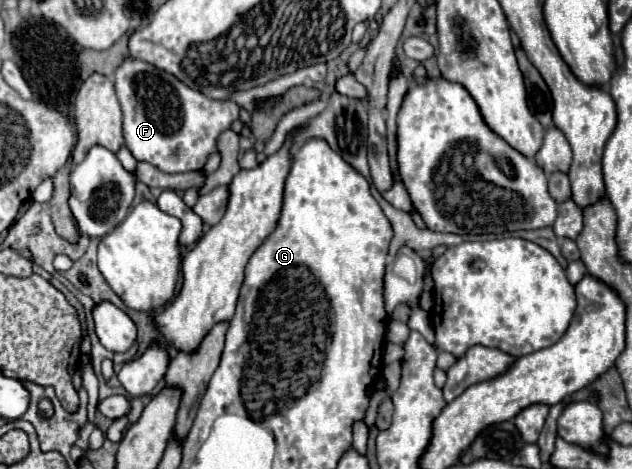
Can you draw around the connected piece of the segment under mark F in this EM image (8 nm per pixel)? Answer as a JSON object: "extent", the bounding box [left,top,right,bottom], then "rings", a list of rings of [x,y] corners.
{"extent":[116,58,238,174],"rings":[[[126,58],[116,70],[116,96],[122,106],[124,142],[136,160],[150,162],[168,174],[202,170],[210,152],[216,152],[220,132],[238,120],[238,104],[212,100],[188,88],[176,76],[136,58]]]}

